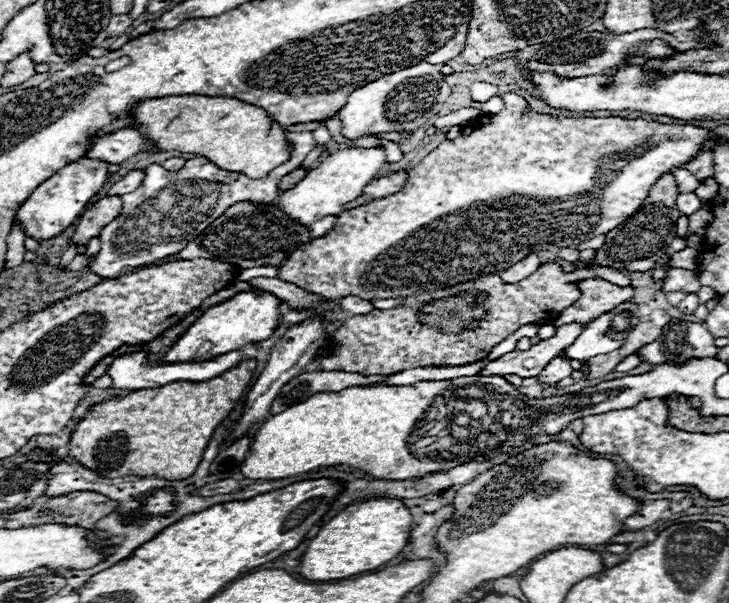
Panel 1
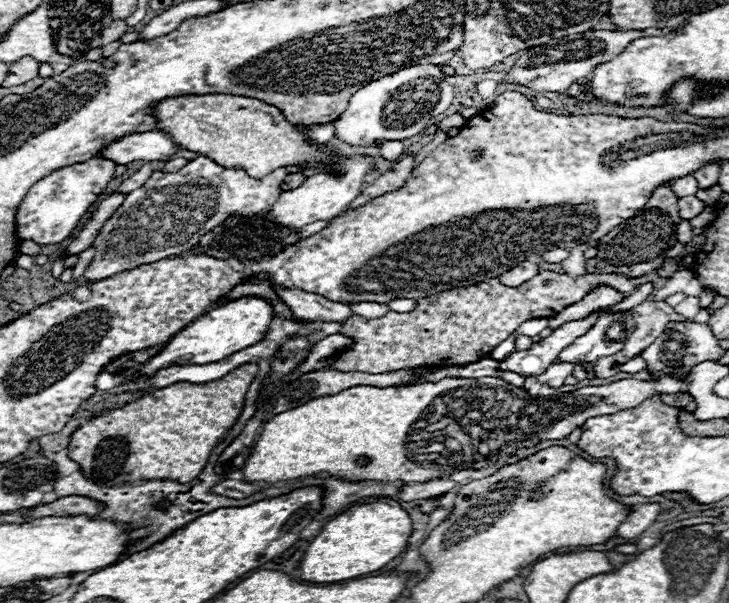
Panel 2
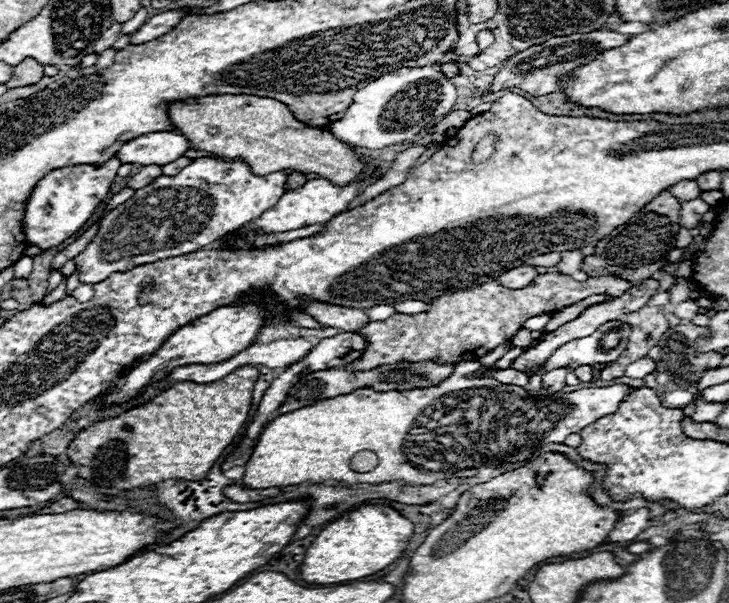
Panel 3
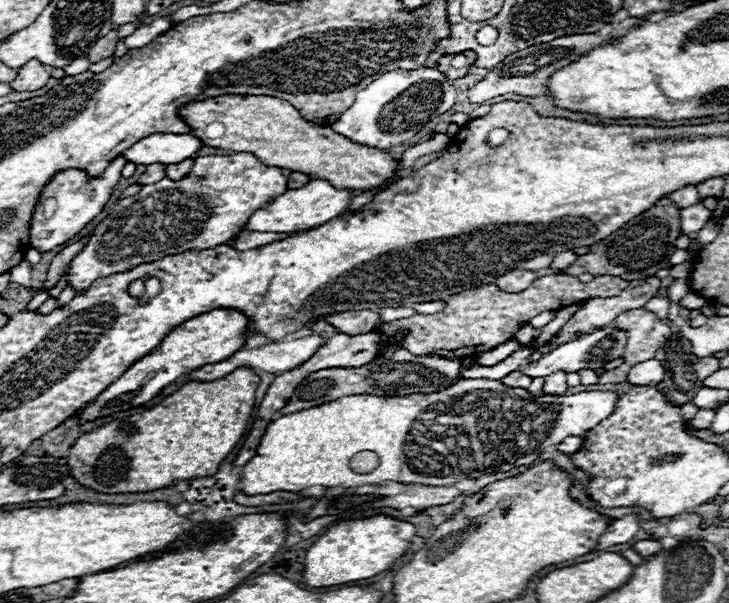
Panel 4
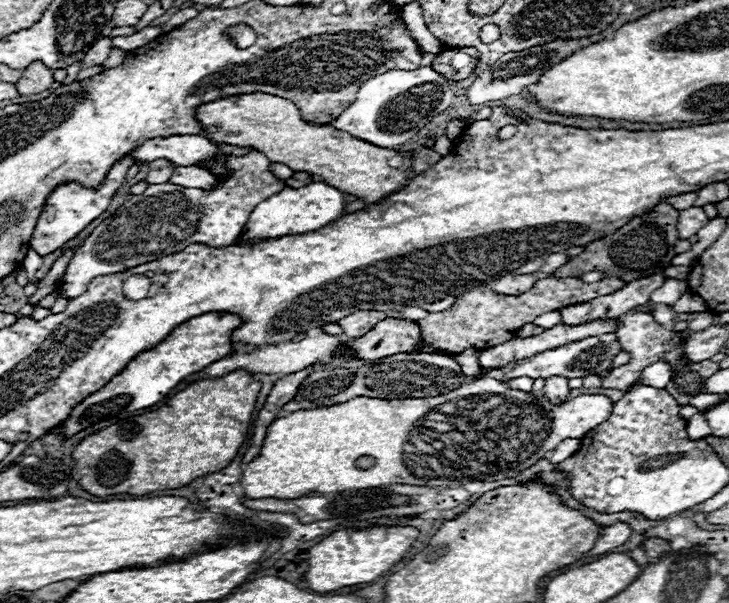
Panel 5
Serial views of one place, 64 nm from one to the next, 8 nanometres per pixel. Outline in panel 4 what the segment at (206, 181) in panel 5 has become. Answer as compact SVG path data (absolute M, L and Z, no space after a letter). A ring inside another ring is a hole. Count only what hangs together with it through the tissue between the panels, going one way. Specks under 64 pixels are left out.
M186 158L184 162L178 162L176 166L168 166L168 178L170 180L180 180L190 168L192 168L192 158Z

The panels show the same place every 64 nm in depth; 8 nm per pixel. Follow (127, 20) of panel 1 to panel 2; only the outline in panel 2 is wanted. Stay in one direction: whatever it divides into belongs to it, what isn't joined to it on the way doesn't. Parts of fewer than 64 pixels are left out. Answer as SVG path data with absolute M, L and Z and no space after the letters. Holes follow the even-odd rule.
M114 20L104 32L102 32L102 46L108 42L114 42L118 38L122 38L128 32L128 24L126 20Z

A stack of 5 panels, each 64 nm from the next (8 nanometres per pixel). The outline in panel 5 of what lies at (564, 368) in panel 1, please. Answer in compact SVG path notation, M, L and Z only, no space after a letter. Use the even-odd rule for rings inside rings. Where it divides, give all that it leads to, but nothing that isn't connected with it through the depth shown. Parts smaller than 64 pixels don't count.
M556 376L556 378L548 378L546 380L544 398L548 398L550 402L554 402L554 404L564 402L568 398L568 392L570 392L570 388L568 388L568 380L566 378Z

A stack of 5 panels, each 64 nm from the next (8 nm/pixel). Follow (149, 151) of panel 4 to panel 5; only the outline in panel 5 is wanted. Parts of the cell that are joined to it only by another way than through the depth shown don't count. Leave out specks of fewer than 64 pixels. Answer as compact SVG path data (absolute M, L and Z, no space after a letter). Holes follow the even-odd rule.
M200 134L190 136L172 136L172 138L150 138L148 142L140 144L130 158L136 162L154 162L154 160L168 160L174 166L190 166L198 164L200 160L216 156L216 144Z

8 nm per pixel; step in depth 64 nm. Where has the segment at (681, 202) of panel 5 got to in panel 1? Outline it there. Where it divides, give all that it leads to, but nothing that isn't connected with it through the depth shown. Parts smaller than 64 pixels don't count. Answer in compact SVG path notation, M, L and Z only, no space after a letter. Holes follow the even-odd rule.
M678 168L674 172L674 176L676 176L676 184L678 184L680 192L694 192L698 188L698 184L700 184L698 178L690 170L684 170L684 168Z

